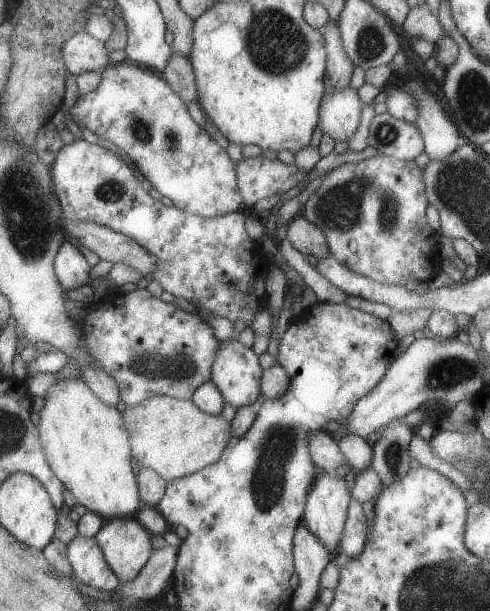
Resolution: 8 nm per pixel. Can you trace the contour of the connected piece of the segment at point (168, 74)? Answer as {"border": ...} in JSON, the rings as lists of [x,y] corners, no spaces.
{"border":[[[173,51],[171,58],[169,58],[169,64],[163,71],[163,78],[173,88],[175,94],[179,94],[179,98],[186,105],[191,102],[198,102],[197,82],[188,58]]]}

